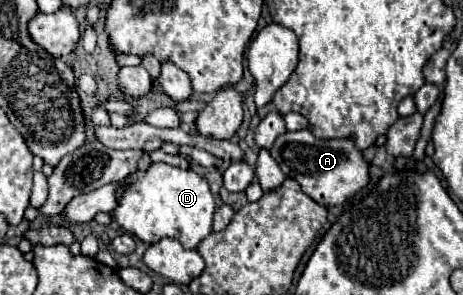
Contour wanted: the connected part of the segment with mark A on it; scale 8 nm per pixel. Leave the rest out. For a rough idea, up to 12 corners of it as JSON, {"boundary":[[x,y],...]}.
{"boundary":[[308,129],[278,135],[268,151],[282,173],[324,207],[368,183],[352,139]]}

